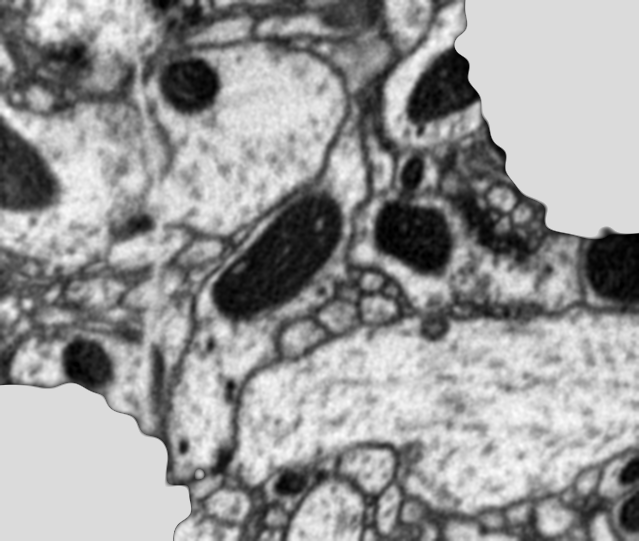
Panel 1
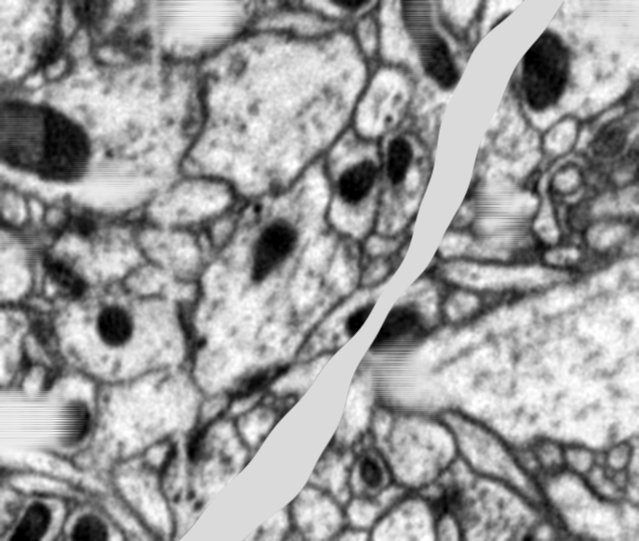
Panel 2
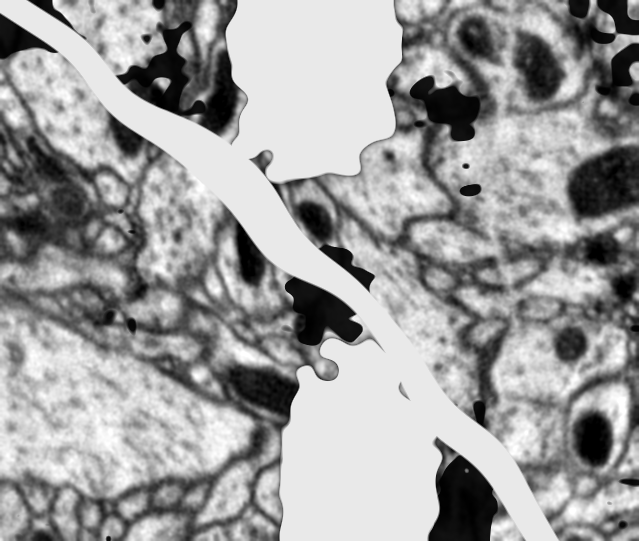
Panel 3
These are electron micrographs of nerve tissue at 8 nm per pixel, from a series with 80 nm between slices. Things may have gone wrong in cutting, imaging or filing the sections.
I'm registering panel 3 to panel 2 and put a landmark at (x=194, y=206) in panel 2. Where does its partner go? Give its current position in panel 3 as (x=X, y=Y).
(x=463, y=247)

